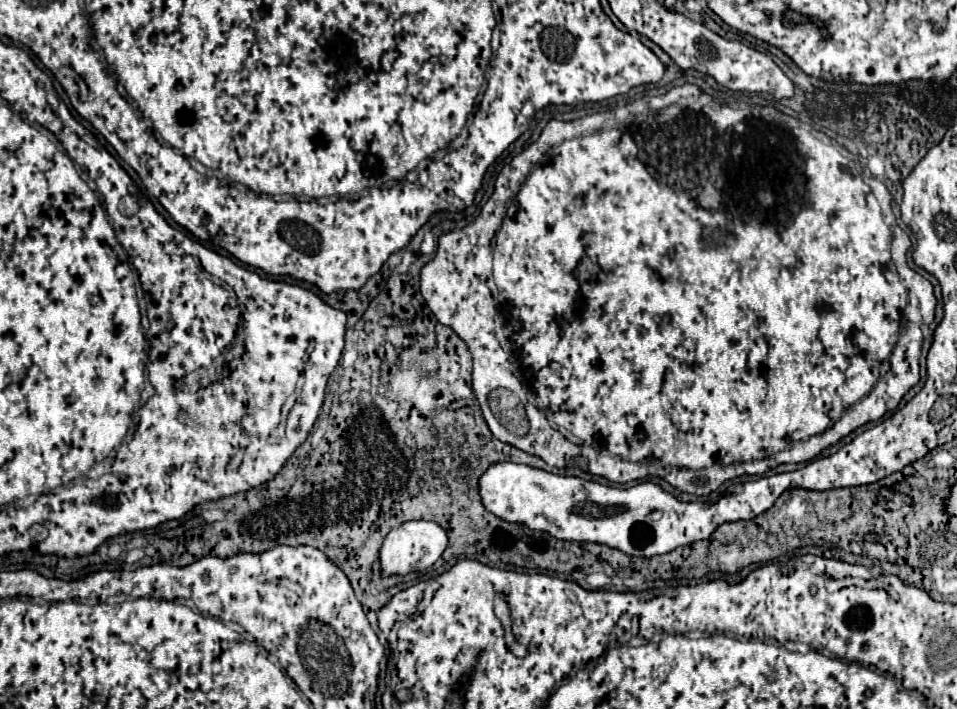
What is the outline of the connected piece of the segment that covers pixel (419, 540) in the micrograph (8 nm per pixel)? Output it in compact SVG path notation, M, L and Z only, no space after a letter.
M427 520L405 522L399 528L393 528L383 540L383 546L379 552L379 568L381 568L379 574L381 578L387 578L387 576L397 576L397 574L403 576L409 572L425 570L441 558L445 548L447 548L447 534L439 524L427 522Z

